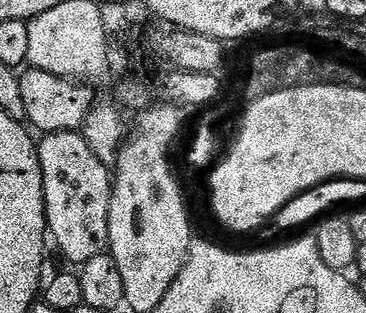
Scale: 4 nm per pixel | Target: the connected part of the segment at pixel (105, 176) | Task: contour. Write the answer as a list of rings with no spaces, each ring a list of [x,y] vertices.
[[[63,130],[62,132],[54,132],[53,134],[45,134],[39,139],[38,149],[40,152],[40,167],[42,168],[42,176],[44,177],[44,203],[46,204],[46,216],[48,217],[48,234],[56,241],[56,246],[60,249],[60,254],[68,262],[76,262],[75,264],[83,264],[94,260],[94,256],[105,253],[108,250],[108,237],[110,236],[110,200],[112,199],[112,179],[109,167],[102,164],[102,160],[98,160],[98,156],[94,156],[94,152],[90,152],[90,144],[86,144],[83,133],[74,130]]]

